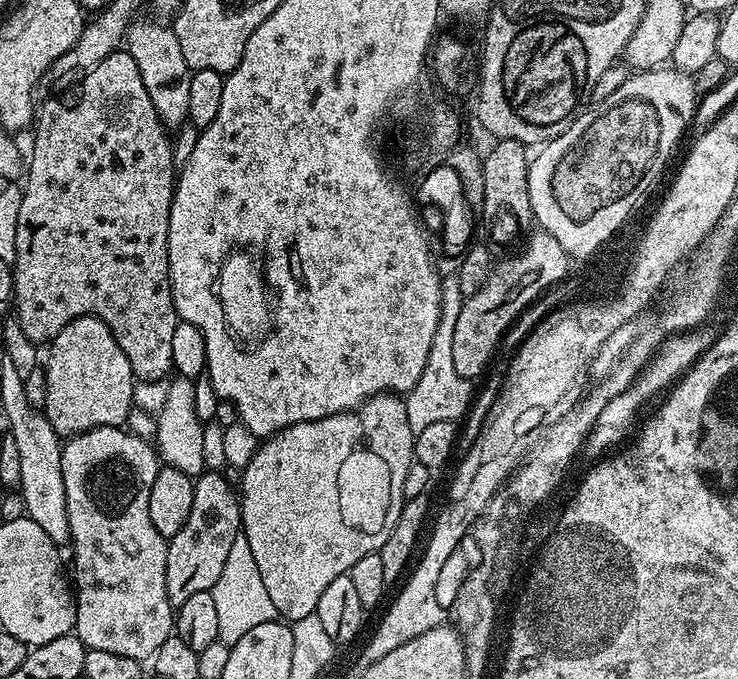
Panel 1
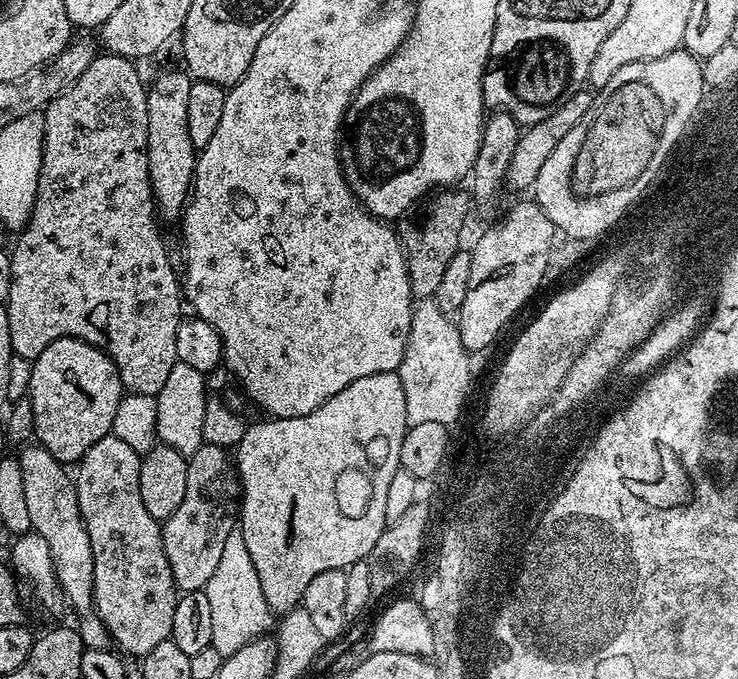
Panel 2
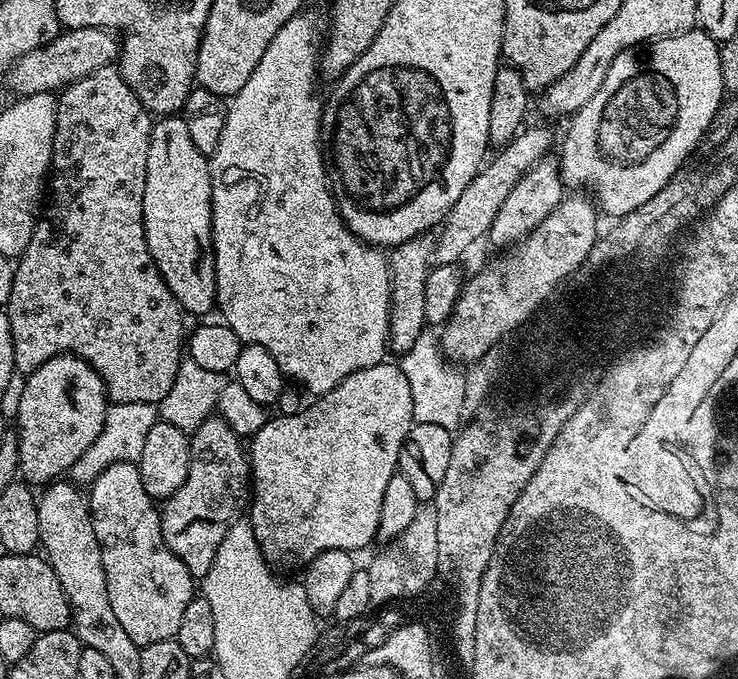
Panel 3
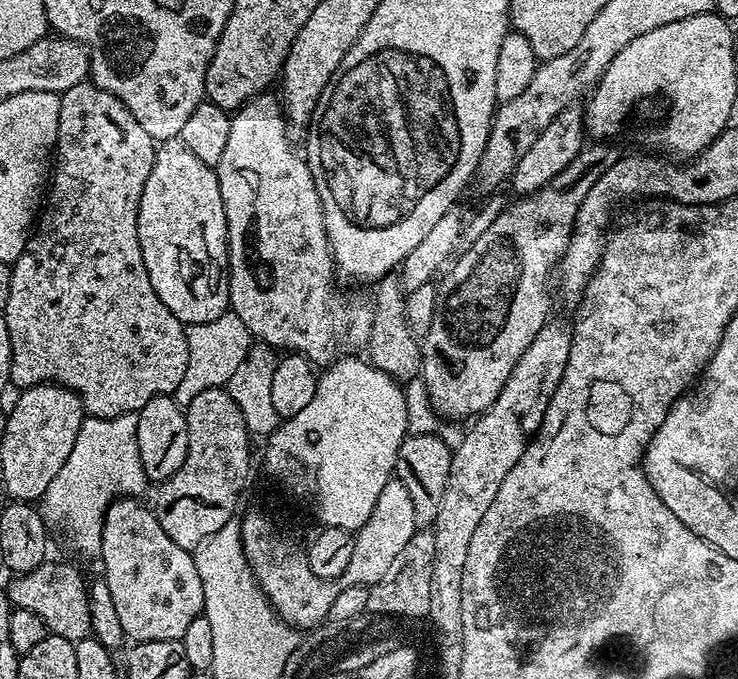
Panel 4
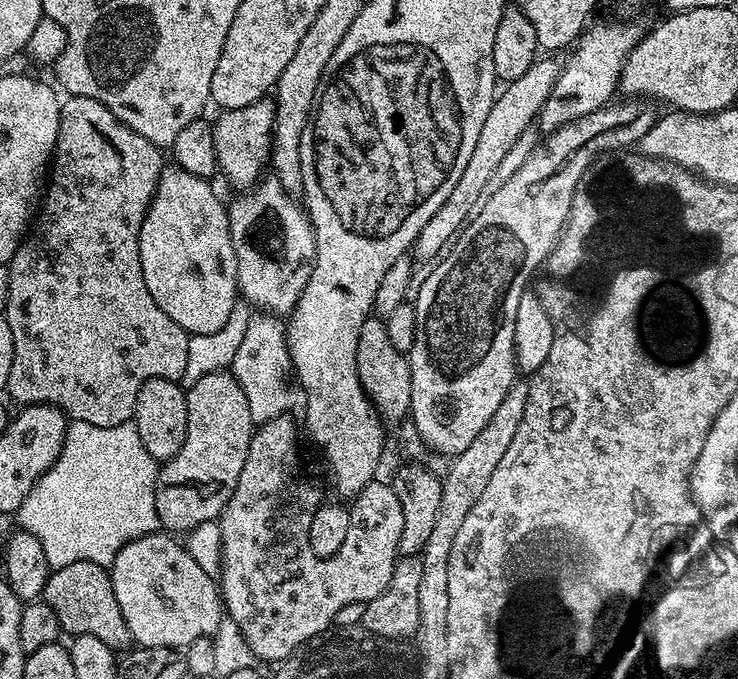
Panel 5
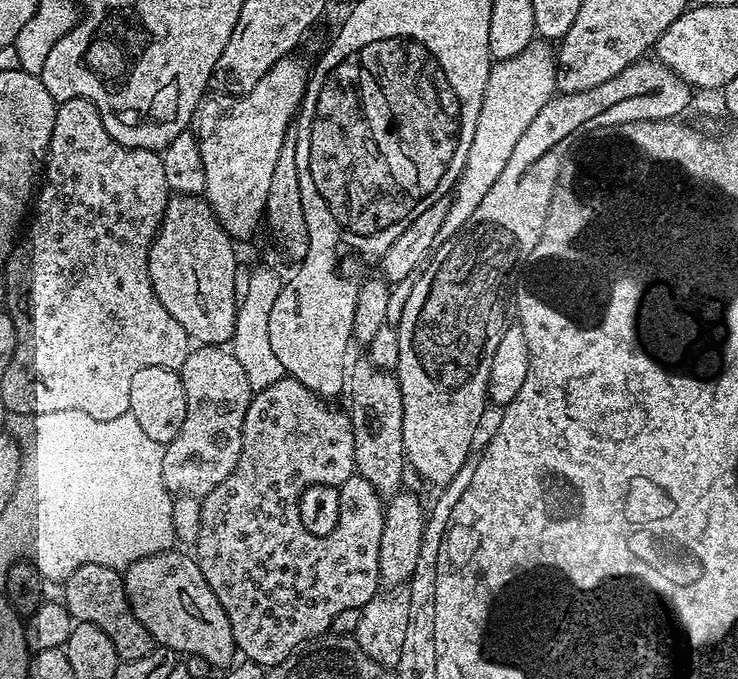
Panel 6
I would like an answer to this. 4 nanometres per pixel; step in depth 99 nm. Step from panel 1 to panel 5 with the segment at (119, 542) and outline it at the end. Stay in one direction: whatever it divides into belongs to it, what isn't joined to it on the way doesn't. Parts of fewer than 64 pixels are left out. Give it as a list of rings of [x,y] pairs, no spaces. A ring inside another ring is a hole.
[[[157,530],[137,540],[131,540],[113,558],[110,575],[114,586],[114,598],[118,598],[118,610],[126,618],[133,641],[141,648],[183,649],[194,636],[215,637],[222,619],[222,601],[217,581],[194,558],[190,558],[183,543],[163,531]]]

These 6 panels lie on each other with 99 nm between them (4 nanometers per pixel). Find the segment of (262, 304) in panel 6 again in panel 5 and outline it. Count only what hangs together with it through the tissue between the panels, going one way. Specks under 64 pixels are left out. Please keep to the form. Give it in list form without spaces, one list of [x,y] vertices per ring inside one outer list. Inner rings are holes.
[[[255,313],[241,345],[234,356],[230,372],[242,386],[242,392],[249,403],[253,423],[261,424],[273,420],[283,413],[284,380],[291,375],[292,367],[289,358],[287,337],[281,321],[271,313]]]

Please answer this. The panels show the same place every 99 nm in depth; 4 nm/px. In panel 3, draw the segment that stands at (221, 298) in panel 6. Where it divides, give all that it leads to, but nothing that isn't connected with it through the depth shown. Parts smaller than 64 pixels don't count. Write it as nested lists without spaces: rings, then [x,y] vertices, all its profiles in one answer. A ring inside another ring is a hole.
[[[173,114],[159,117],[153,123],[152,132],[148,137],[150,138],[150,150],[146,154],[146,194],[142,198],[142,218],[144,219],[144,233],[146,234],[148,249],[153,262],[158,266],[158,270],[170,290],[170,294],[174,294],[174,298],[179,302],[181,309],[185,313],[193,312],[196,316],[204,316],[208,311],[213,311],[216,308],[216,263],[212,253],[212,179],[208,169],[210,160],[209,157],[202,154],[202,150],[198,150],[198,146],[194,146],[193,140],[190,139],[190,133],[186,130],[183,115]]]

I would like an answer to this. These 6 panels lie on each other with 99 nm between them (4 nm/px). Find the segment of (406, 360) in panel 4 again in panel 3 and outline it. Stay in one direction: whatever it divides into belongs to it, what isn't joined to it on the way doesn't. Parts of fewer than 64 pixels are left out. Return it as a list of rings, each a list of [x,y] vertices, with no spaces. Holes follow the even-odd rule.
[[[425,234],[397,244],[387,253],[390,274],[387,347],[391,351],[393,348],[396,354],[410,350],[419,336],[426,332],[426,278],[429,270],[434,267],[432,252],[435,248],[435,239]]]

